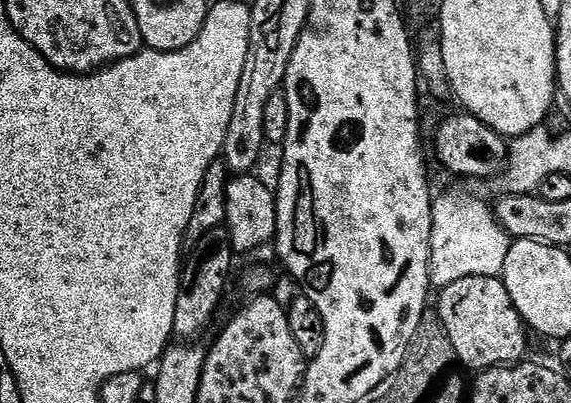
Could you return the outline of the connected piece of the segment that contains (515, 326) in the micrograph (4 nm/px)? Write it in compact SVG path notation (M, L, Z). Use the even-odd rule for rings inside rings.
M467 276L441 288L439 296L435 313L445 325L447 336L451 336L458 363L470 366L473 372L480 372L493 366L511 366L526 357L527 327L500 277Z

